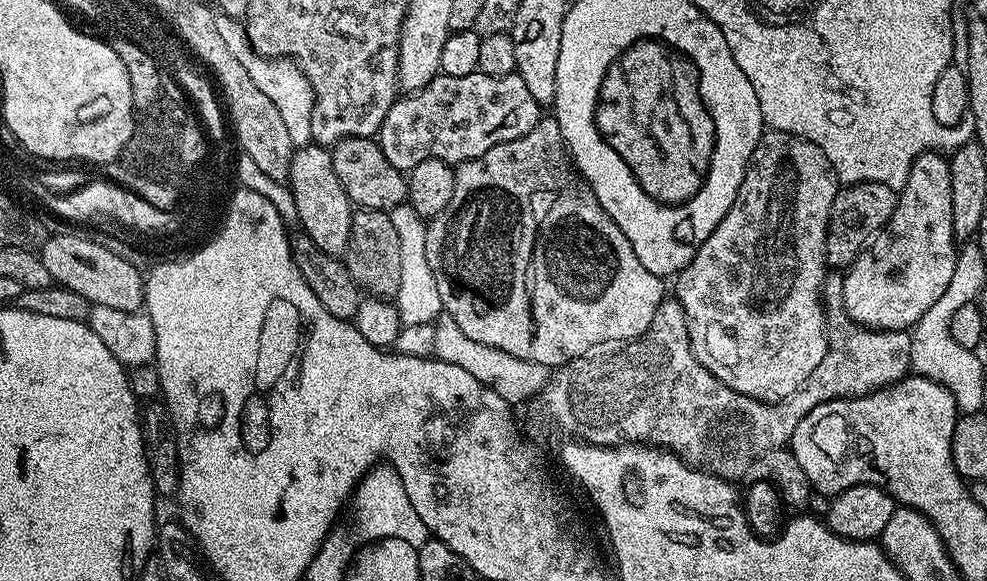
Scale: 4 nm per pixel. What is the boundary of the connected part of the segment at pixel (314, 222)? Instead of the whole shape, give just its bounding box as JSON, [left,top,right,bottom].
[286,142,354,257]

